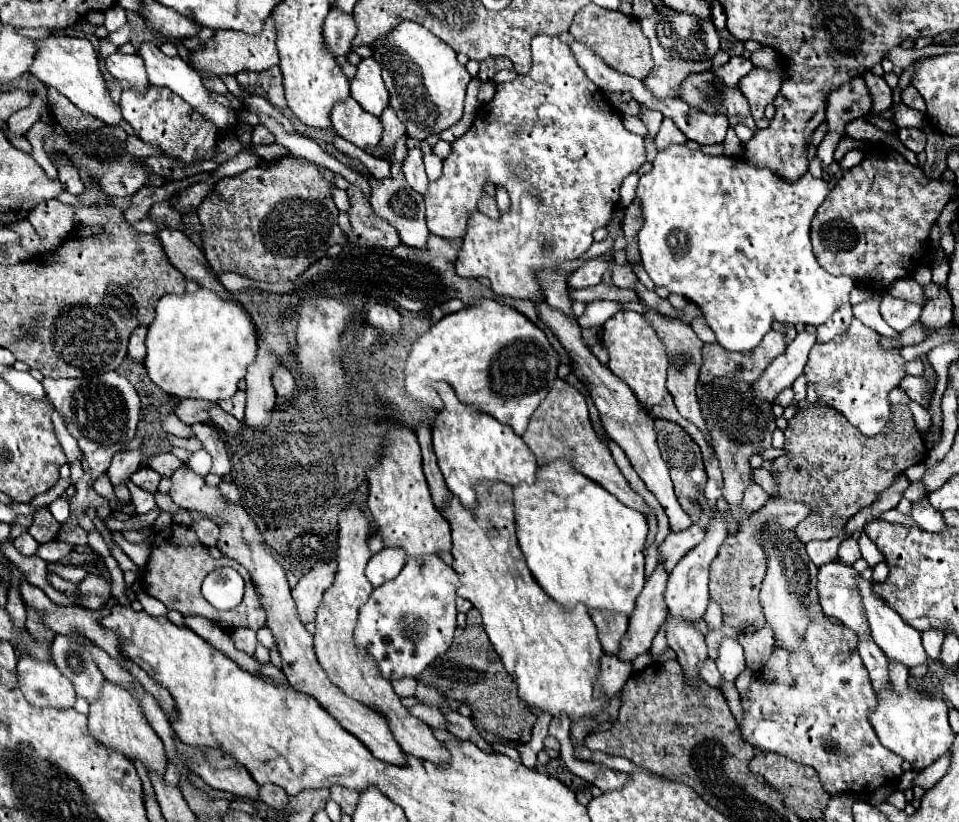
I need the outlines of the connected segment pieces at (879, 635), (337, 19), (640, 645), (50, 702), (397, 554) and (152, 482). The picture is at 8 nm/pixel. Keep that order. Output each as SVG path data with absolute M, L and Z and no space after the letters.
M855 572L855 580L857 580L857 590L861 594L861 602L863 602L863 608L865 608L865 614L867 614L871 636L877 642L877 646L881 646L881 650L885 650L887 658L903 662L907 668L913 668L917 664L927 664L927 654L921 646L919 632L915 628L911 628L909 624L905 624L901 620L901 616L897 612L893 612L893 608L889 608L885 604L885 600L873 592L873 586L875 586L873 580L865 580L859 572Z
M331 8L331 12L325 18L323 24L323 34L325 34L325 42L329 42L329 48L333 50L333 54L343 56L351 52L351 40L357 32L355 20L351 14L345 14L337 8Z
M663 562L657 564L655 572L647 578L643 592L637 598L637 606L629 616L629 630L621 640L621 660L633 662L639 654L651 648L651 642L659 628L663 626L665 618L669 616L669 608L665 604L665 588L667 588L669 574Z
M29 654L19 656L17 678L25 698L39 708L69 708L75 704L75 690L53 660L39 660Z
M381 550L375 554L367 564L367 578L373 586L381 586L389 580L393 580L399 570L405 566L405 558L401 558L401 550Z
M143 466L143 468L139 468L133 476L131 476L131 480L133 480L133 484L135 486L139 486L139 488L143 488L143 490L147 490L147 492L157 492L157 486L159 486L159 480L161 480L161 476L153 470L153 468L147 468L147 466Z

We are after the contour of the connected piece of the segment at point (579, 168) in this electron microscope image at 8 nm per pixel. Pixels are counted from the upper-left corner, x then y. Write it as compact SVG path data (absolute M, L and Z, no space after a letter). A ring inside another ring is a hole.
M541 34L533 38L531 54L533 66L529 74L497 84L493 100L483 104L483 118L479 108L469 132L451 144L453 150L443 160L443 176L431 182L429 194L425 194L423 200L431 234L461 240L463 226L467 226L467 234L455 262L459 276L485 276L491 280L491 288L499 296L545 302L545 292L537 274L559 268L565 262L573 262L589 250L593 244L593 230L607 226L611 220L619 202L621 182L631 172L637 172L645 162L645 146L641 136L623 126L621 116L607 102L605 92L593 86L593 82L577 66L567 44L563 44L557 36ZM483 154L491 154L491 162L483 162ZM485 182L503 186L511 198L511 210L501 214L497 220L473 212L477 210L477 200L481 198Z

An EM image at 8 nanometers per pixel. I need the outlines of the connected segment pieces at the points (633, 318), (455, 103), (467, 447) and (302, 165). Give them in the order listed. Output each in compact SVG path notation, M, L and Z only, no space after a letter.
M617 312L603 324L603 342L609 350L609 370L615 376L621 376L623 382L635 392L643 404L657 404L665 396L665 376L669 360L665 356L663 344L657 334L651 330L649 322L637 312Z
M401 22L389 38L381 38L373 48L373 58L383 68L383 82L391 94L389 104L397 110L397 118L407 126L407 136L425 140L457 124L463 116L465 88L471 80L465 66L457 62L457 54L437 40L429 30L415 22Z
M441 382L437 390L441 390L445 408L437 414L437 422L433 426L433 450L437 454L447 488L467 510L477 508L475 486L481 480L499 480L509 486L537 480L537 462L531 450L523 444L521 436L513 434L509 426L499 424L495 418L489 418L489 414L481 414L479 410L461 404L453 394L453 388L445 386L445 382Z
M283 156L271 162L271 166L253 166L239 176L221 178L213 194L205 196L197 208L203 232L203 250L211 268L219 272L235 272L259 282L279 282L295 280L313 262L323 258L333 244L347 246L347 238L337 224L339 210L331 196L333 184L323 178L321 166L313 162L303 162L293 156Z

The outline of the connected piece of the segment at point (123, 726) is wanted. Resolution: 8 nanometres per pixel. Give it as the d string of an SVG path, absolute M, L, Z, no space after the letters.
M109 680L103 682L101 696L95 702L91 702L91 708L89 708L89 732L103 746L119 750L131 760L139 758L147 770L161 770L161 774L165 772L165 764L167 764L165 746L161 738L155 734L155 730L149 726L139 698L123 684L113 684Z

